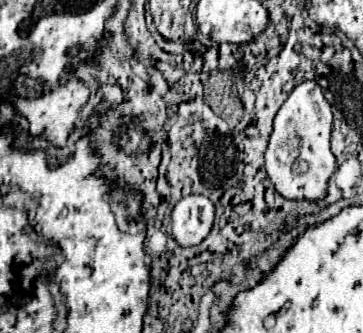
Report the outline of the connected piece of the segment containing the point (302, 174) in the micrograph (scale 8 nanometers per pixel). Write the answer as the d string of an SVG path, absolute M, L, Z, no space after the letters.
M300 83L288 95L274 117L272 135L265 152L265 171L276 191L290 201L320 201L326 197L330 175L336 171L336 157L330 151L332 109L318 83Z

